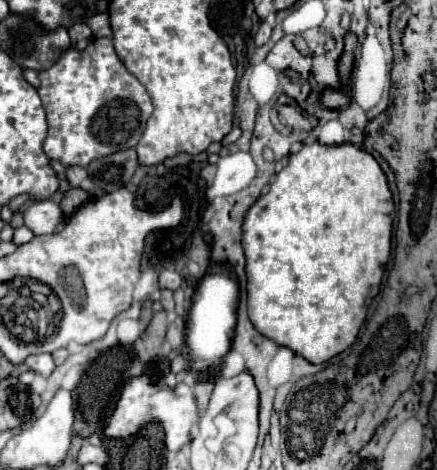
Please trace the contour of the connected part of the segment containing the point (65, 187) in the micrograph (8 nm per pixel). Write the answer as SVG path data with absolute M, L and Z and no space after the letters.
M68 181L60 183L60 191L62 191L60 209L62 209L64 215L72 215L80 205L84 205L90 199L88 191L84 191L80 187L72 187Z

